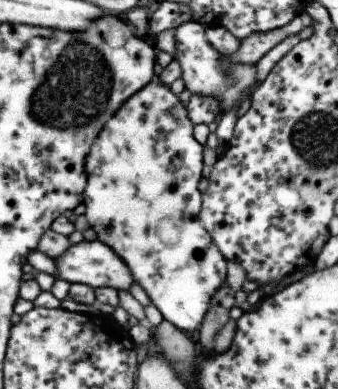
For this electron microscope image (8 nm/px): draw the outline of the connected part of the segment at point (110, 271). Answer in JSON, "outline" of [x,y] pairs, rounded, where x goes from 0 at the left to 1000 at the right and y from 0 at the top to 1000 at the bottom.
{"outline":[[[293,614],[278,620],[246,617],[216,630],[216,640],[198,645],[198,656],[186,656],[166,674],[175,681],[169,715],[198,720],[213,730],[257,730],[281,738],[281,743],[340,740],[352,748],[382,748],[393,730],[405,730],[405,717],[399,717],[388,686],[355,658],[355,648],[343,648],[320,625],[305,625]]]}

